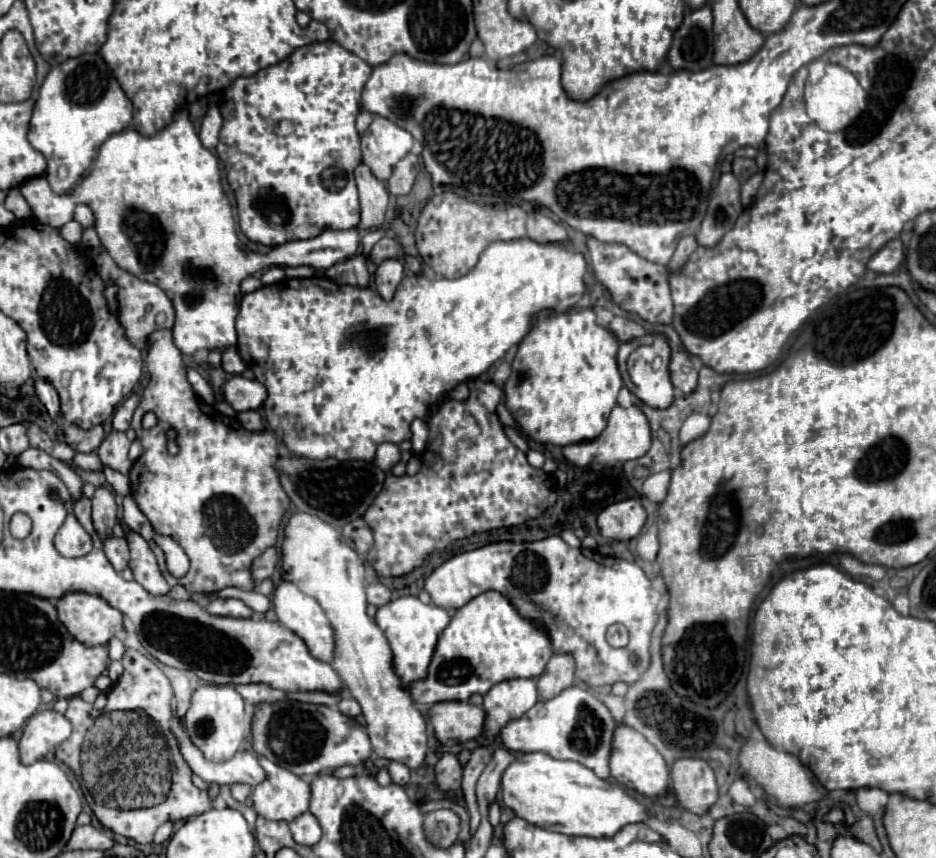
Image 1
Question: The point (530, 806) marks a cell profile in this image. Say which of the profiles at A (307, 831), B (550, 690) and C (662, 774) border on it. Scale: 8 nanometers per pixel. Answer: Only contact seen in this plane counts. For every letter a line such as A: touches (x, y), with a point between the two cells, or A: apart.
A: apart
B: apart
C: touches (620, 784)

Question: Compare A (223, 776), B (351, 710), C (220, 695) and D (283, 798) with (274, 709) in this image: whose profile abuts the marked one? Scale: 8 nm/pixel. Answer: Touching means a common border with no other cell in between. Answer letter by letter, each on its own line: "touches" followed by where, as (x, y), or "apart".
A: touches (253, 751)
B: touches (346, 714)
C: touches (250, 722)
D: touches (282, 766)

